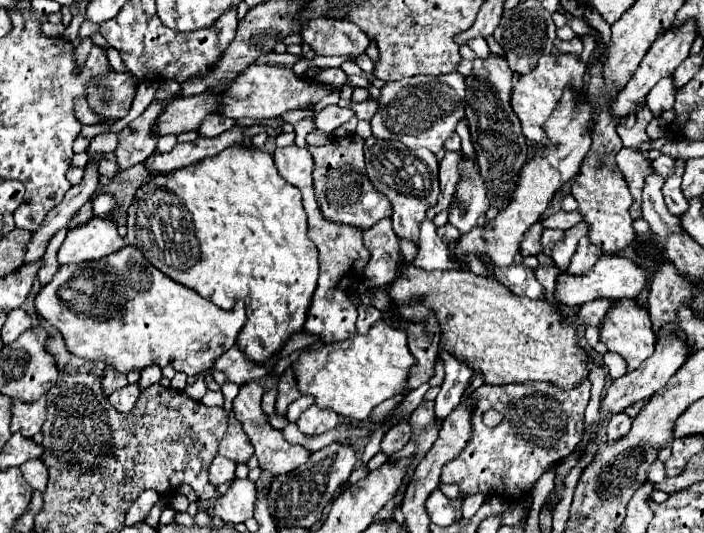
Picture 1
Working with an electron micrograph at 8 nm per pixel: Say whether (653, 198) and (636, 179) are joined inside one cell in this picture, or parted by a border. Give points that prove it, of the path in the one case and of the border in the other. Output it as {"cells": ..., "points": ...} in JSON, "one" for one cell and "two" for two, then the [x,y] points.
{"cells":"two","points":[[643,218],[642,194],[643,189],[645,188],[645,179],[649,175],[656,174]]}

